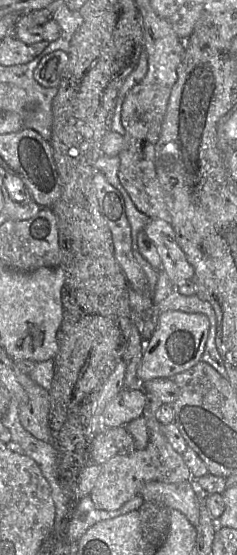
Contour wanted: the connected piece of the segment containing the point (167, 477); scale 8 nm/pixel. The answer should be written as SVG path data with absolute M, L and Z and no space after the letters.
M150 397L143 416L147 422L149 442L145 449L135 450L130 454L116 454L101 466L99 477L91 490L90 497L99 510L117 510L134 496L138 495L144 484L150 481L180 483L193 480L191 472L176 452L162 431L162 424L157 418L159 407L163 403L156 397Z

